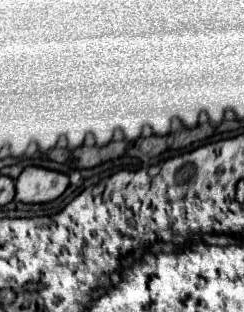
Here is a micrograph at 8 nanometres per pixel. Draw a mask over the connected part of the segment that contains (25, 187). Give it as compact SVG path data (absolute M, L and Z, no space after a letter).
M28 166L16 180L16 200L40 204L56 200L68 188L68 176L62 172Z

